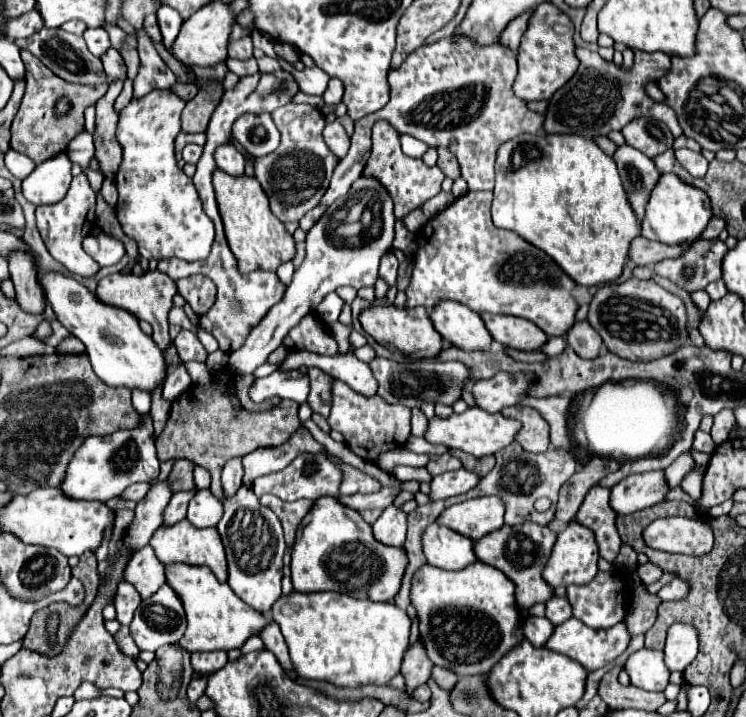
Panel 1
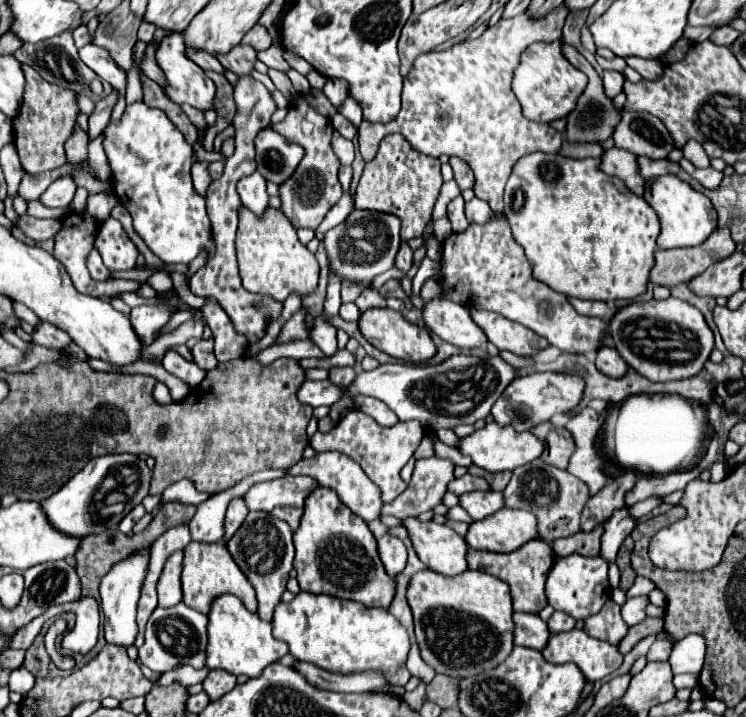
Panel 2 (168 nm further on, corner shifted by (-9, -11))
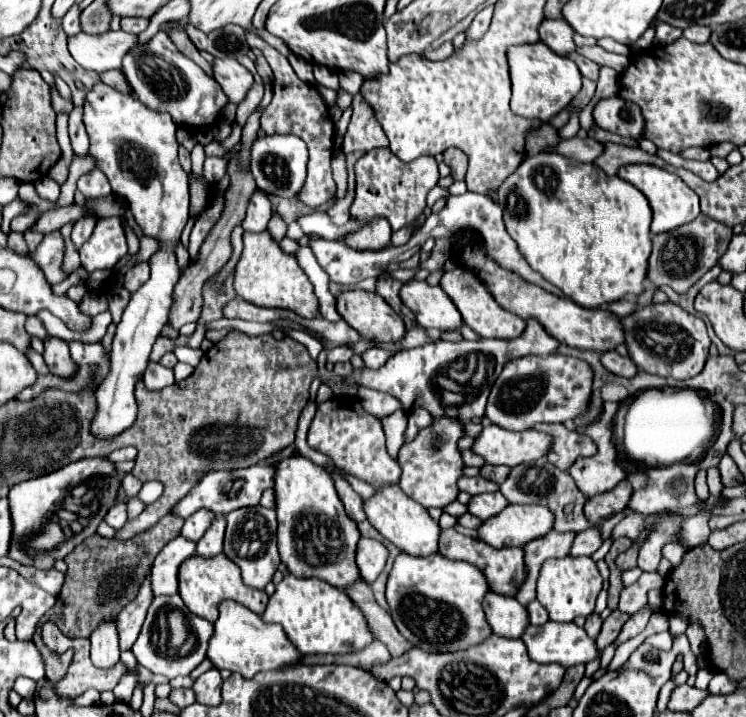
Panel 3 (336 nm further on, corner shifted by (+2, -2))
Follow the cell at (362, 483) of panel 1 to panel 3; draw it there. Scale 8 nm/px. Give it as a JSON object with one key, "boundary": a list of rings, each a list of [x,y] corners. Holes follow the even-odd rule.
{"boundary":[[[324,466],[328,474],[334,474],[334,486],[336,486],[336,492],[340,496],[340,500],[344,502],[346,506],[346,514],[356,520],[356,522],[362,522],[364,520],[364,500],[354,492],[354,488],[340,476],[340,472],[334,468],[334,466]]]}

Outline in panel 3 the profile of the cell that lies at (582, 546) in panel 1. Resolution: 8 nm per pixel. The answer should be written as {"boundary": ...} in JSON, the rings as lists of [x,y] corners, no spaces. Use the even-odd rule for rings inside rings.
{"boundary":[[[590,556],[584,558],[548,558],[538,576],[538,600],[548,610],[550,620],[572,622],[576,616],[588,616],[594,610],[596,596],[602,590],[602,576]]]}

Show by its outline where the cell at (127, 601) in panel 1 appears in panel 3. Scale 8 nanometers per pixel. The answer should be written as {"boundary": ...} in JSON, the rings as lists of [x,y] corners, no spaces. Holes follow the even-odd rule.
{"boundary":[[[144,578],[136,598],[128,606],[124,606],[124,610],[118,614],[118,634],[120,634],[122,650],[130,650],[132,644],[136,642],[152,598],[154,598],[154,594],[150,590],[150,578]]]}

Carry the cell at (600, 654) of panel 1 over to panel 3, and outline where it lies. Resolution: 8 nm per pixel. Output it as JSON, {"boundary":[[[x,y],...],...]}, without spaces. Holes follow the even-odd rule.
{"boundary":[[[552,622],[530,626],[522,636],[534,662],[558,662],[564,668],[588,664],[600,656],[600,650],[588,634],[574,622]]]}

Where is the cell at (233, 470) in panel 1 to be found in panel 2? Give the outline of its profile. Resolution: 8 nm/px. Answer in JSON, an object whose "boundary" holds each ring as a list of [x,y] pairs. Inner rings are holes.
{"boundary":[[[235,497],[231,503],[229,503],[229,509],[227,509],[227,515],[225,515],[225,537],[223,537],[223,543],[227,543],[235,531],[241,527],[243,519],[247,517],[247,507],[243,507],[243,499],[241,497]]]}

